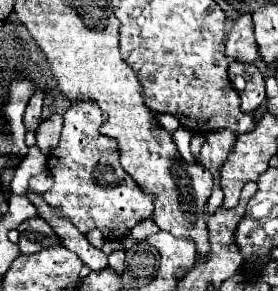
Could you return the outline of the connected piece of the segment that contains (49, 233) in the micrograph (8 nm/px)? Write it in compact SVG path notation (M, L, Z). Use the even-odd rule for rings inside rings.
M39 216L25 220L23 224L19 224L17 230L21 234L21 238L19 238L21 254L35 254L35 252L45 250L45 248L63 246L63 242L55 234L55 230Z

